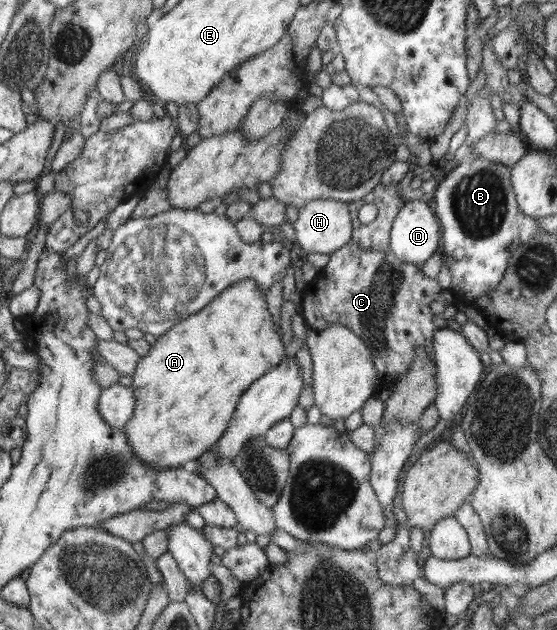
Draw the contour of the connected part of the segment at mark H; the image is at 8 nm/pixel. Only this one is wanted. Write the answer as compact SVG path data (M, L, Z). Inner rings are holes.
M318 199L307 202L299 209L298 219L293 224L296 241L308 254L330 254L346 246L352 238L352 222L349 205L332 199Z

